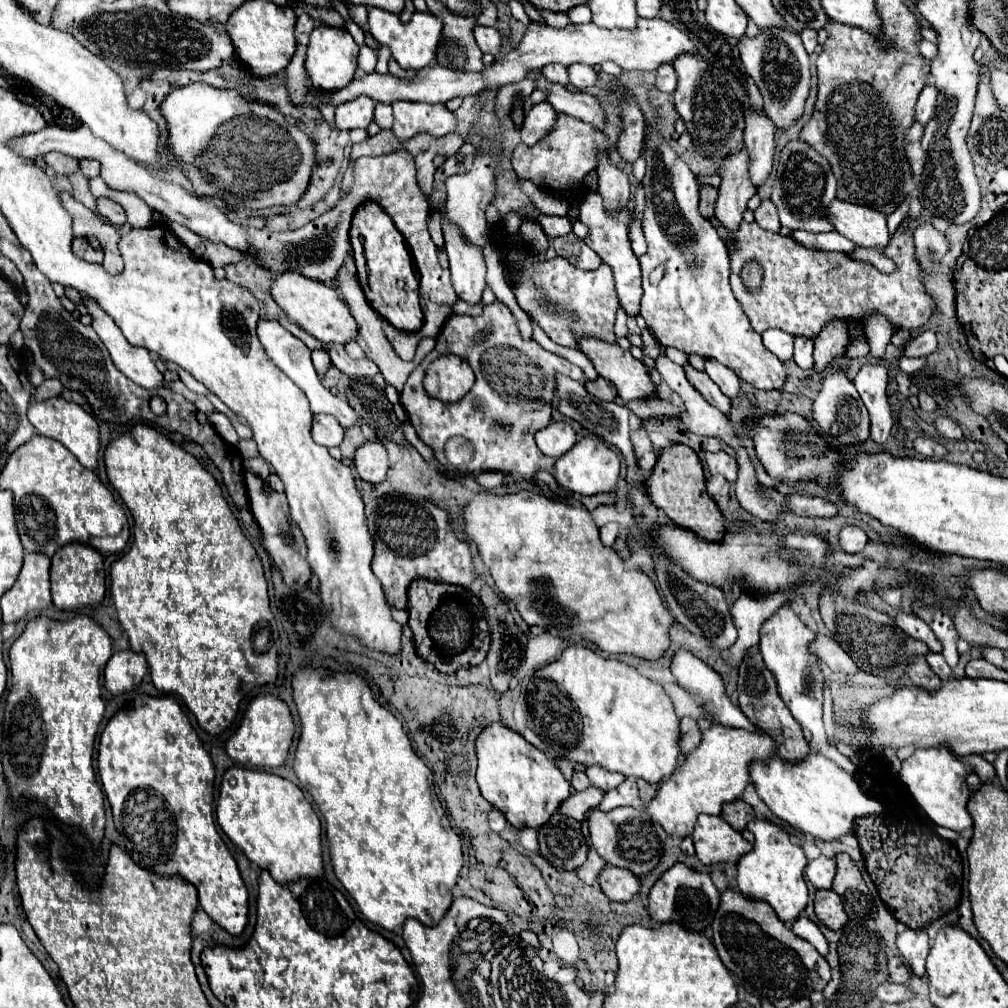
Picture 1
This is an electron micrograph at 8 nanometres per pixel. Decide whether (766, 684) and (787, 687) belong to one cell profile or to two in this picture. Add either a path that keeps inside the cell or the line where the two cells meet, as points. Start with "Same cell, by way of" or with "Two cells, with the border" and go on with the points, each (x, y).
Two cells, with the border (757, 646), (761, 656), (764, 658), (766, 667), (776, 678), (778, 693), (782, 701), (790, 709), (794, 719), (802, 726), (805, 738), (807, 738)

